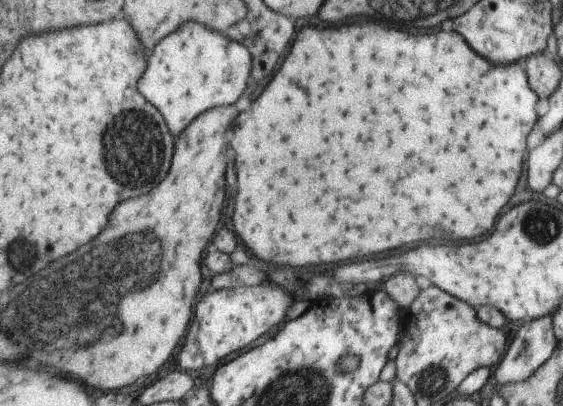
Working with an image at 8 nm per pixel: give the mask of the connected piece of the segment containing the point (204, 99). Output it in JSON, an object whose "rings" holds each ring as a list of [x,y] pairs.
{"rings":[[[189,21],[155,47],[149,69],[139,81],[139,91],[163,111],[171,133],[179,139],[201,114],[216,107],[232,106],[247,94],[253,69],[254,56],[245,44],[206,24]]]}

